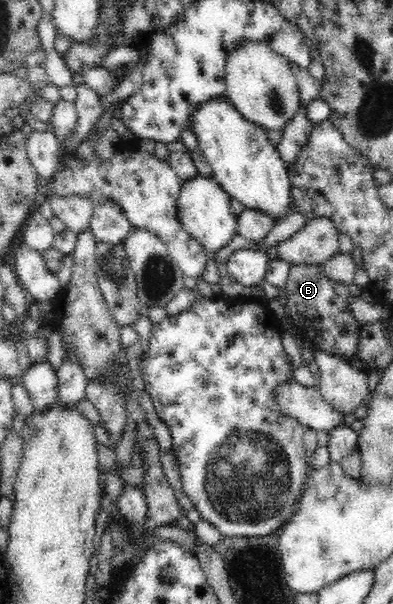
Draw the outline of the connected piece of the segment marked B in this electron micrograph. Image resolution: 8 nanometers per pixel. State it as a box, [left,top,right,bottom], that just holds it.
[284,265,360,361]

